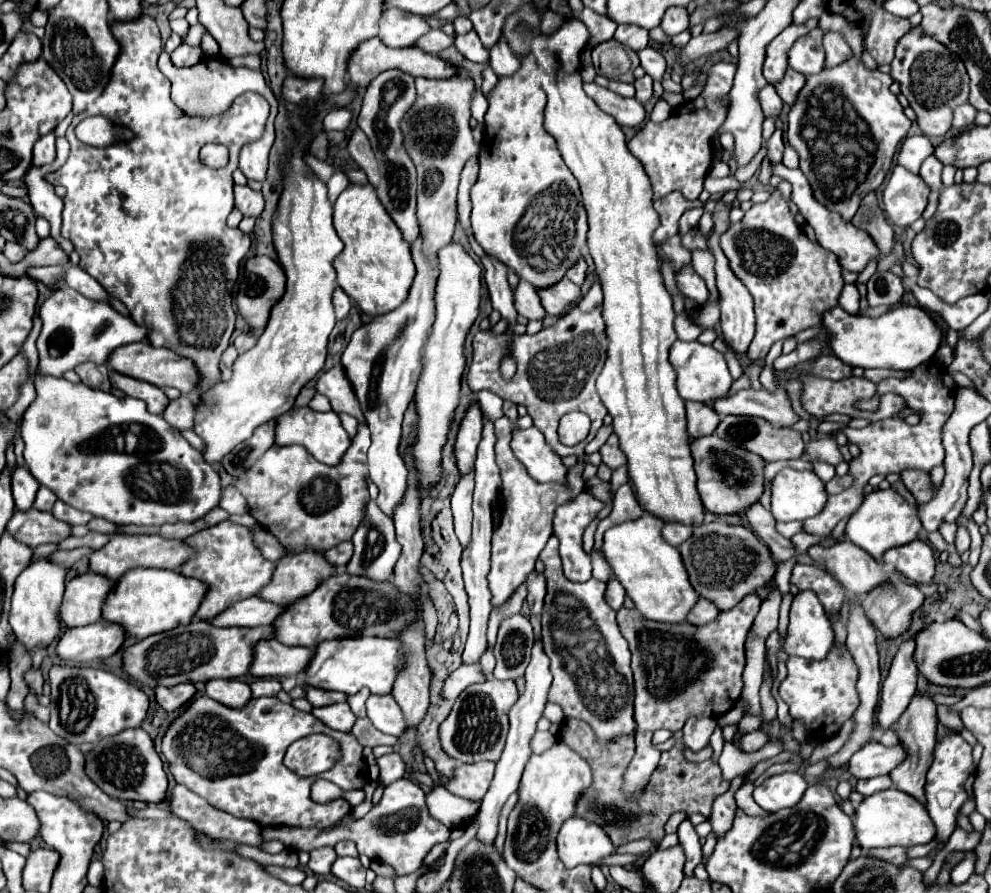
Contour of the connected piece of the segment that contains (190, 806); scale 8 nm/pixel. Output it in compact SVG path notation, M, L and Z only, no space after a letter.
M177 785L173 789L171 811L173 811L173 815L177 815L177 817L185 819L187 823L191 823L191 827L195 831L201 831L201 833L205 833L205 835L209 835L213 839L227 839L227 841L233 841L233 843L239 843L239 845L253 845L253 847L261 847L263 845L263 829L261 829L259 823L233 817L233 815L209 805L201 795L193 793L191 789L187 789L183 785Z

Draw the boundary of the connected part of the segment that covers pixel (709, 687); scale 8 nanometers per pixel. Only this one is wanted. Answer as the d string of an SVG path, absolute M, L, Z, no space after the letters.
M759 595L745 597L735 609L721 611L719 621L711 625L695 627L663 625L645 621L637 609L629 611L621 607L617 611L617 623L631 651L631 669L635 675L635 755L623 775L623 795L631 801L649 783L653 771L659 765L659 751L651 743L653 731L669 729L679 731L687 717L721 717L735 705L743 689L741 673L745 669L745 637L759 613Z

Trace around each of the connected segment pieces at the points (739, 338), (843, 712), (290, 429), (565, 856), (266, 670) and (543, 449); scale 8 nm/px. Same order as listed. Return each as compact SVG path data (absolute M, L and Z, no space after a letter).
M721 199L715 201L715 211L713 211L713 231L707 239L709 243L709 251L713 253L715 257L715 275L717 275L717 289L719 289L719 309L721 309L721 333L723 333L723 339L725 343L735 351L735 353L745 353L753 335L755 335L755 315L753 315L753 297L751 293L745 289L745 285L735 277L735 273L731 271L729 267L729 261L719 245L719 239L721 235L731 227L731 219L729 219L729 213L731 213L731 205L723 203Z
M831 649L823 661L807 661L799 657L787 659L787 677L779 685L779 697L789 705L791 717L805 721L811 737L833 737L839 733L841 725L859 707L859 695L855 695L857 669L851 661L849 651Z
M301 407L301 409L291 409L291 411L283 413L283 417L277 419L275 443L277 445L303 445L317 461L333 467L343 459L345 451L351 445L351 437L341 427L341 421L339 421L335 411L317 413L317 411L309 409L309 407Z
M571 817L567 823L563 823L557 837L559 859L565 863L565 867L597 865L609 857L613 849L615 847L607 833L583 817Z
M261 639L253 649L249 673L253 677L299 675L299 669L307 665L307 657L311 657L307 647L287 647L275 639Z
M537 427L517 429L513 433L511 449L535 481L561 485L567 483L569 469L563 465L561 457L545 443L545 437Z

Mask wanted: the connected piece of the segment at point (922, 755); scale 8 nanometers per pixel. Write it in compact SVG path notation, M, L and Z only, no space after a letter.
M913 697L909 707L905 709L905 713L899 717L899 721L893 725L893 729L897 731L899 739L903 745L907 745L907 761L901 763L899 767L895 767L889 777L895 785L895 789L915 797L919 803L927 803L925 799L925 773L927 773L927 765L931 763L931 749L935 747L937 741L937 713L935 713L935 703L931 697Z

